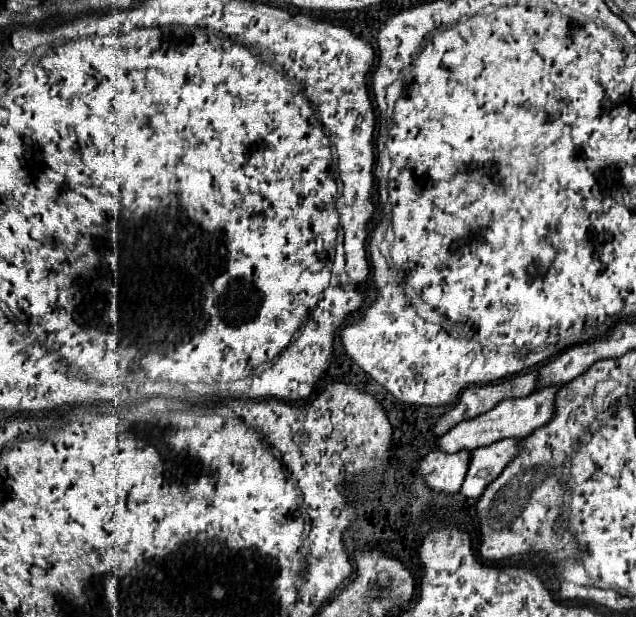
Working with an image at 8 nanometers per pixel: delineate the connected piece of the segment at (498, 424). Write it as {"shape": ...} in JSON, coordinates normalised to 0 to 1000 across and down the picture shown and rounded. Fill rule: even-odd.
{"shape":[[[869,622],[869,626],[857,626],[825,645],[810,645],[810,648],[791,648],[788,655],[781,655],[775,665],[719,687],[712,697],[706,697],[700,707],[693,707],[687,713],[690,729],[697,733],[719,733],[719,729],[747,729],[766,720],[775,720],[781,713],[791,710],[822,710],[832,707],[832,700],[857,690],[866,684],[869,671],[873,671],[873,642],[882,632],[882,622]]]}

